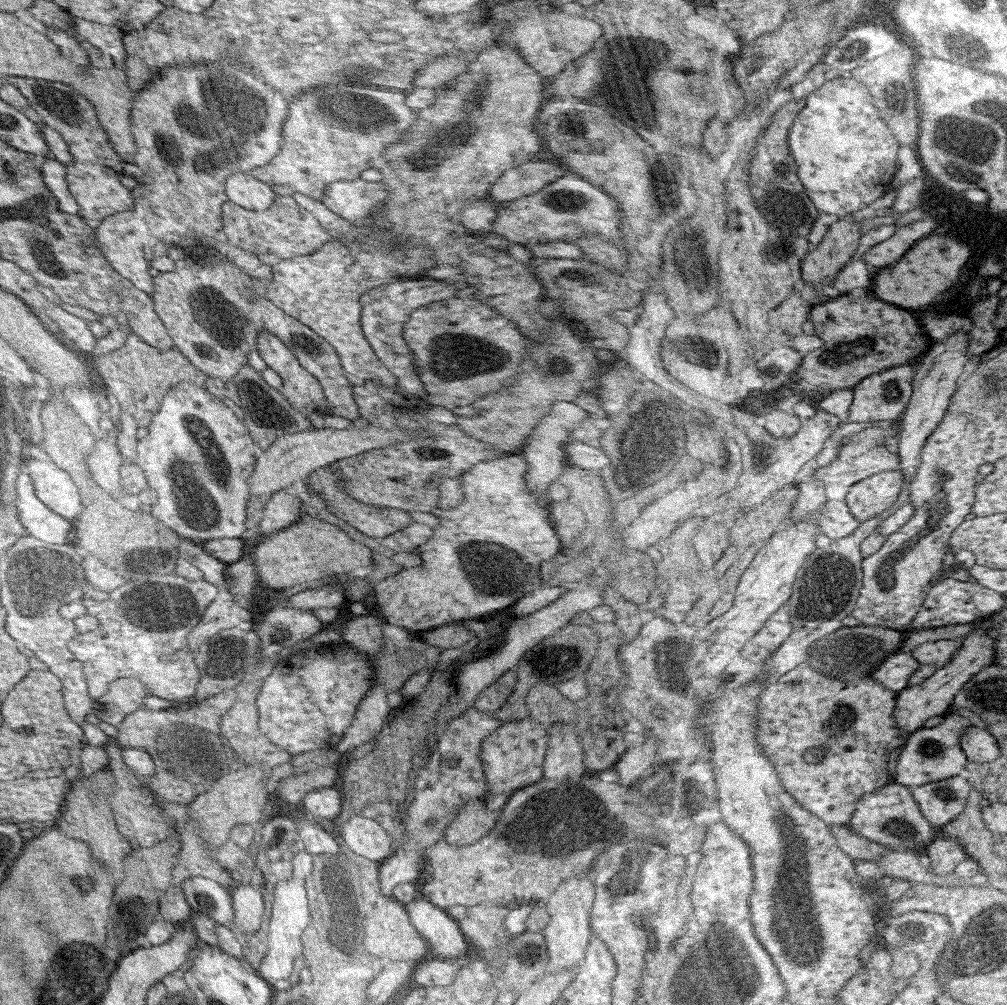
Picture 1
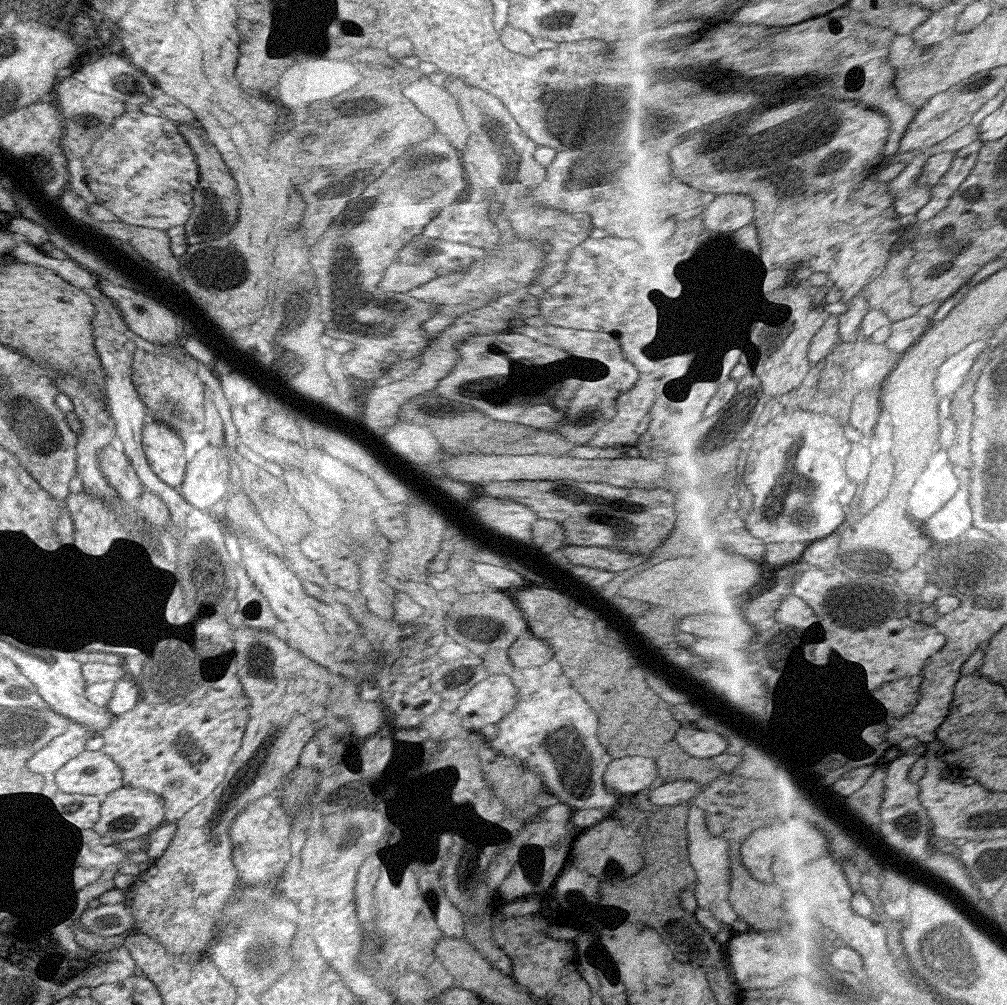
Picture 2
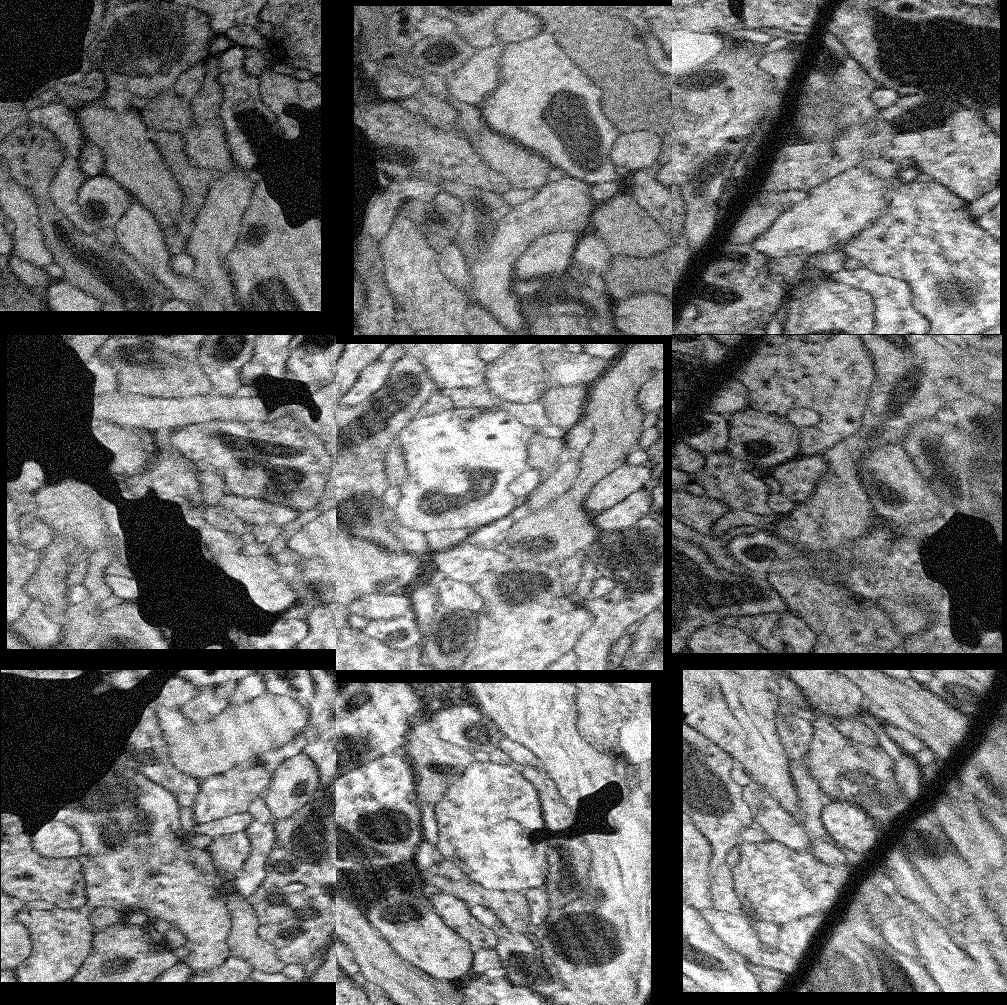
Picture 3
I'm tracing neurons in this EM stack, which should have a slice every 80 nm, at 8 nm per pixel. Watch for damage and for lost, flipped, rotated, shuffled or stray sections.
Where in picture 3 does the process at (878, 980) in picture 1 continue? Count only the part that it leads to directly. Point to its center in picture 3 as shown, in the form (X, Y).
(780, 633)

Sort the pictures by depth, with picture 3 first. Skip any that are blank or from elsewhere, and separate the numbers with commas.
3, 2, 1

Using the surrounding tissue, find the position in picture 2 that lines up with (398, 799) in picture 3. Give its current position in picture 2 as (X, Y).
(39, 149)

